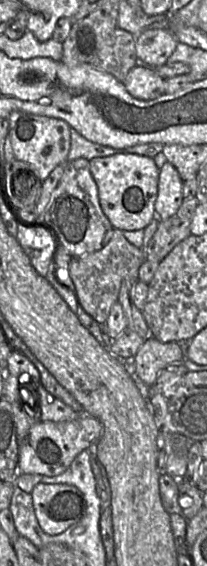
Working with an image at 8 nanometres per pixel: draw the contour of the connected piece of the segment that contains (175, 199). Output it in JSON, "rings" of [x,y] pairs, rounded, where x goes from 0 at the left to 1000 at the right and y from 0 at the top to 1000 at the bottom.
{"rings":[[[802,286],[768,297],[754,385],[802,389],[855,375],[889,352],[879,329],[884,318],[826,288]]]}

